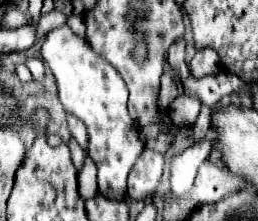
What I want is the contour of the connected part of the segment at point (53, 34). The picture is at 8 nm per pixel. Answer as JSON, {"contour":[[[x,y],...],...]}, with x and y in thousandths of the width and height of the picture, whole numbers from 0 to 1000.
{"contour":[[[260,113],[167,158],[159,258],[198,303],[229,403],[229,448],[275,520],[306,529],[337,575],[337,710],[376,747],[384,873],[438,910],[477,910],[492,864],[492,792],[547,710],[562,647],[539,620],[539,575],[492,502],[492,385],[469,339],[376,258]]]}

